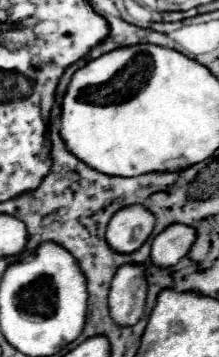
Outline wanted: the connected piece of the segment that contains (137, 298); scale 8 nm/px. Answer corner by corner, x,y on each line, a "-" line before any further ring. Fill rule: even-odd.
120,266
110,286
110,316
120,326
134,326
146,306
146,266

